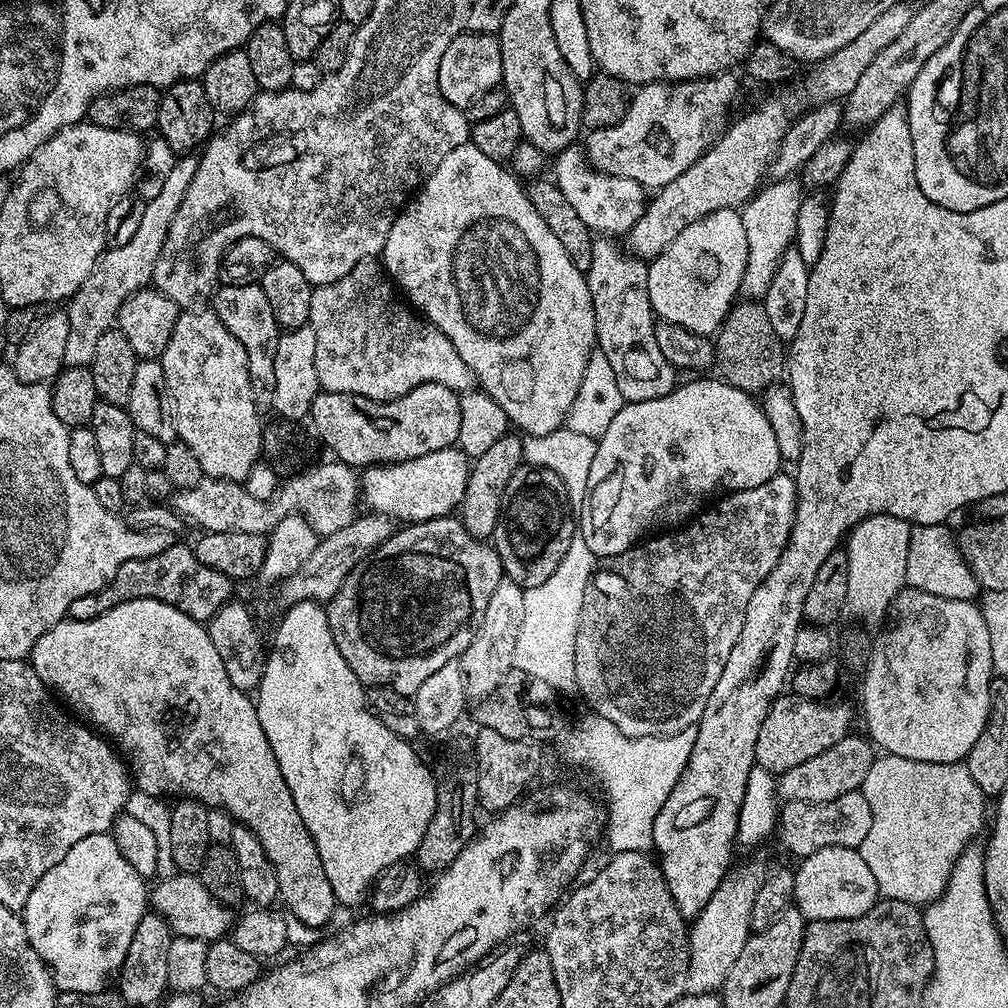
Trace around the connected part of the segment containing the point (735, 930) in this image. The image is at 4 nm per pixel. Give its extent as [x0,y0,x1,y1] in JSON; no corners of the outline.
[687,862,766,996]

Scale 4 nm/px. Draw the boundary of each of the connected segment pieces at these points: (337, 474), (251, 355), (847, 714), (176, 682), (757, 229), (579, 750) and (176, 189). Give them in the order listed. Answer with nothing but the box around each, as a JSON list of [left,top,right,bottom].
[[275,462,361,538],[210,283,282,409],[757,694,852,774],[30,600,338,929],[739,179,802,301],[564,714,695,853],[64,155,196,368]]

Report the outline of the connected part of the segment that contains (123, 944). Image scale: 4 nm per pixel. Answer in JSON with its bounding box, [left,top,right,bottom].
[22,832,150,994]

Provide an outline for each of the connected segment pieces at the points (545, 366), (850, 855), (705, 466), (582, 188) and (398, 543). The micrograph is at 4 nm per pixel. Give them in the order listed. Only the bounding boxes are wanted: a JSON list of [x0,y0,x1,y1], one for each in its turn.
[[382,142,597,436],[792,846,881,921],[578,378,782,557],[551,146,646,238],[326,515,505,698]]

